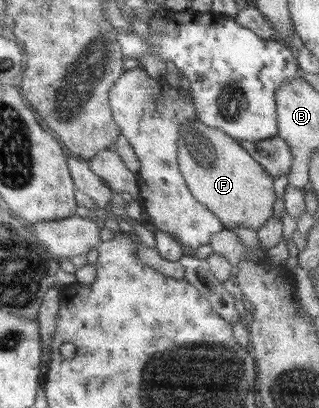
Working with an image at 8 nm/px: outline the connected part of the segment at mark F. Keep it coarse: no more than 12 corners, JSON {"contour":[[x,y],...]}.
{"contour":[[179,125],[177,165],[223,224],[256,232],[272,177],[231,136]]}

